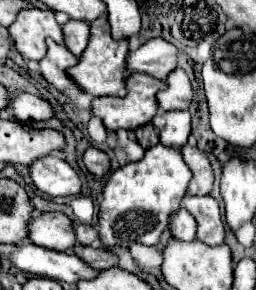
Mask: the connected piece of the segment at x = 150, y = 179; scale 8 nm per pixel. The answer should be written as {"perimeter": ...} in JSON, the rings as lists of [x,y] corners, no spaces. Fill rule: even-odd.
{"perimeter":[[[162,143],[146,151],[142,161],[128,163],[108,175],[102,201],[100,201],[100,241],[106,247],[132,243],[158,245],[162,231],[168,227],[170,217],[180,209],[180,201],[186,195],[192,171],[184,163],[180,149],[166,147]]]}

